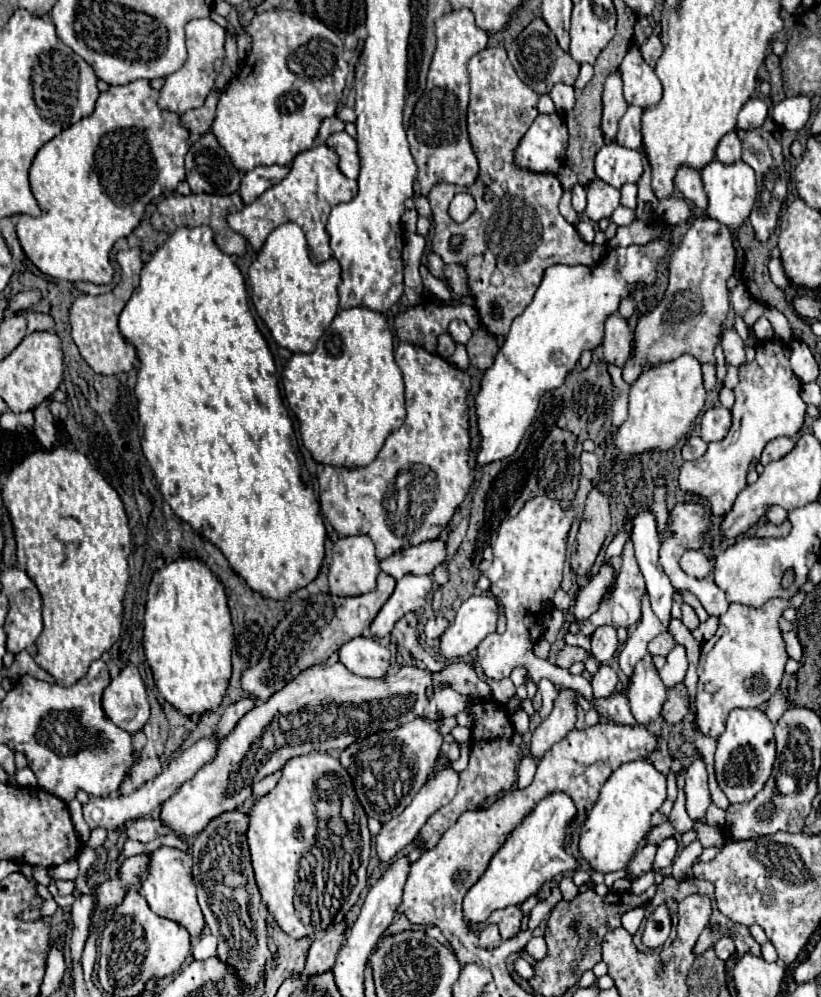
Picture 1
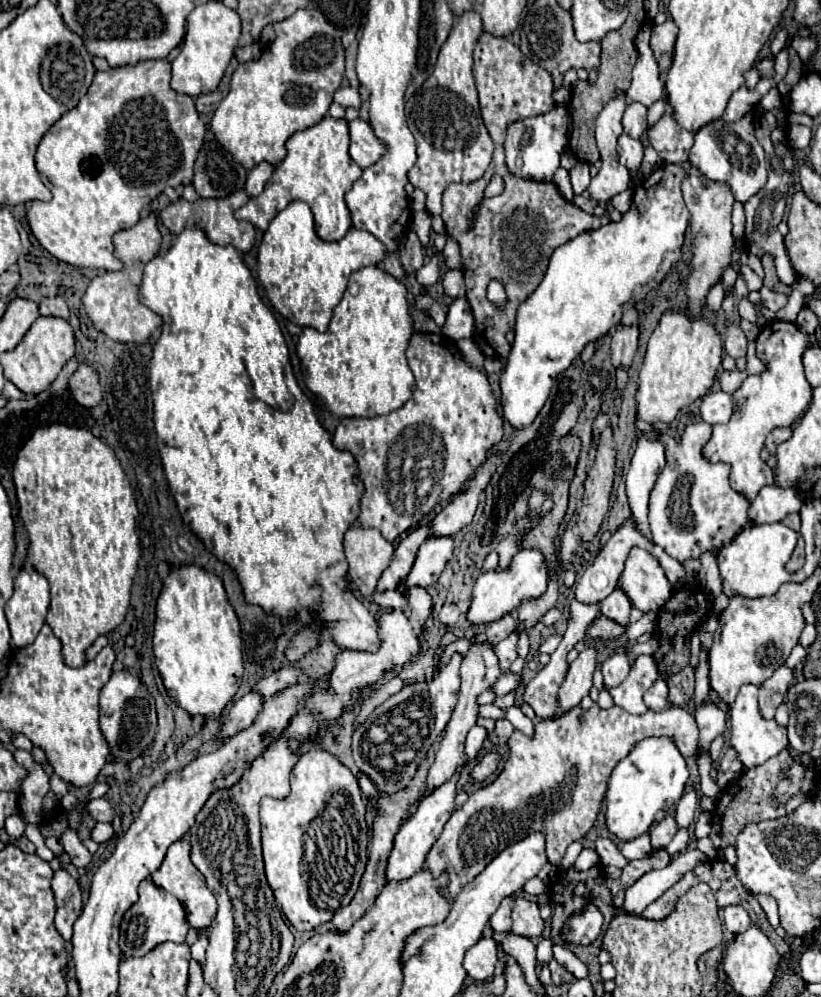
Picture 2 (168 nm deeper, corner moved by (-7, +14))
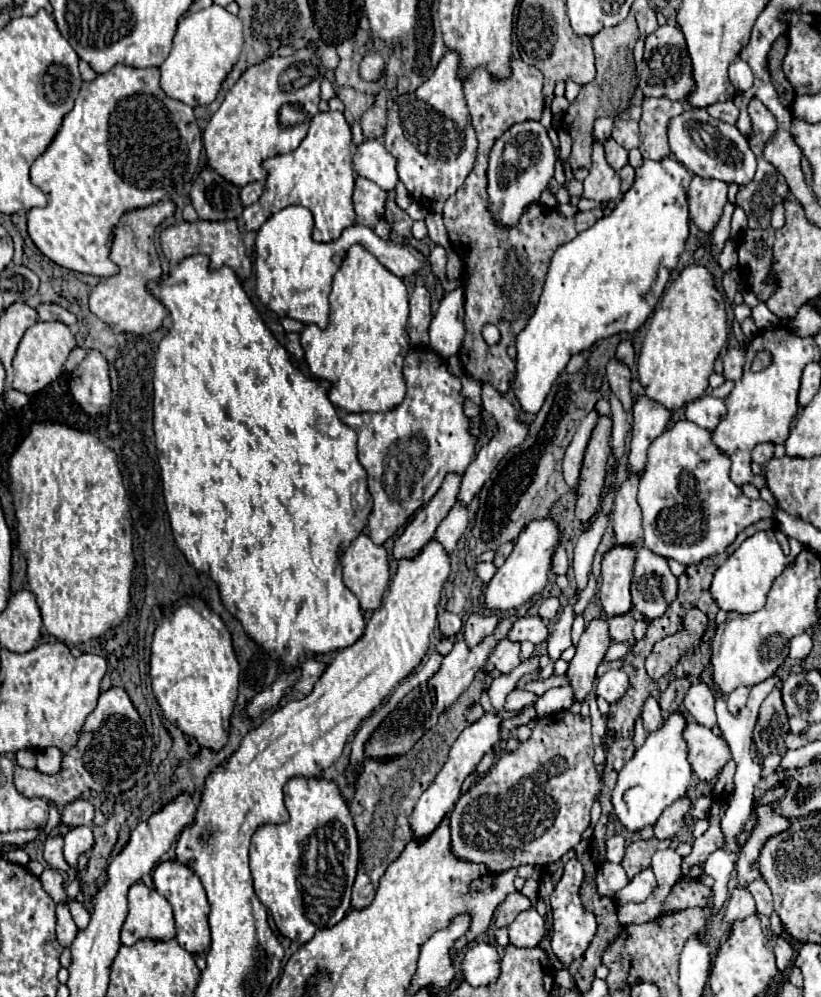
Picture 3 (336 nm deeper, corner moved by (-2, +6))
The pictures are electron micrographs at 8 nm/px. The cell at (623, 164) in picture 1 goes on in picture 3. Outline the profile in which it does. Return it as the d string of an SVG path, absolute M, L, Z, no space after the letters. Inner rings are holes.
M608 138L608 140L606 140L604 152L606 152L608 164L610 164L614 170L620 170L622 166L628 164L628 152L626 152L614 138Z

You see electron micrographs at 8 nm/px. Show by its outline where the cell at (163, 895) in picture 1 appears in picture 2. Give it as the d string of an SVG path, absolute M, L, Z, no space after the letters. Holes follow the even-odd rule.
M177 840L177 842L173 842L173 844L169 846L167 856L165 856L163 864L159 866L159 870L155 870L155 872L151 874L151 880L153 880L159 888L171 892L171 894L183 904L183 908L185 908L185 912L187 912L189 924L191 924L195 930L201 932L201 930L205 930L205 928L211 924L211 920L215 918L217 904L215 904L213 894L209 892L209 888L207 888L207 884L205 884L203 874L201 874L201 872L193 866L193 862L189 860L189 854L191 854L191 844L189 844L187 840Z

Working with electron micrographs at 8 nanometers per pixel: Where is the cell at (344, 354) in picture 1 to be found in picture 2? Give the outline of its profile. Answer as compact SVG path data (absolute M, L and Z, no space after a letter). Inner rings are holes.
M365 266L349 276L347 290L333 312L327 332L321 334L313 328L303 328L297 342L297 356L301 358L305 386L323 402L329 414L337 418L375 418L399 410L413 396L415 378L405 358L413 328L405 294L407 290L399 280L377 270L377 266Z

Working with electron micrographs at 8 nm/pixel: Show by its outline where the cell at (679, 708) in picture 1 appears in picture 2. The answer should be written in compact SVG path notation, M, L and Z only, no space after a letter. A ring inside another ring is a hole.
M685 666L683 670L679 670L677 674L667 678L669 684L669 702L673 706L683 706L693 698L693 690L695 690L695 676L693 676L693 668Z

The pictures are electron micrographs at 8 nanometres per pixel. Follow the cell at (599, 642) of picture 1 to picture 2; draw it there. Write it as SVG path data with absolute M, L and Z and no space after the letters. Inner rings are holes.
M615 590L601 602L601 614L621 626L629 624L629 612L631 612L631 602L621 594L621 590Z

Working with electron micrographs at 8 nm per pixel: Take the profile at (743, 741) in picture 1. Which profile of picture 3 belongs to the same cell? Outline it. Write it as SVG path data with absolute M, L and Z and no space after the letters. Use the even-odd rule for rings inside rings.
M738 686L732 694L728 694L728 698L726 698L728 710L730 710L732 714L736 714L738 710L742 710L742 708L746 706L748 694L750 694L750 688L748 688L748 686Z

